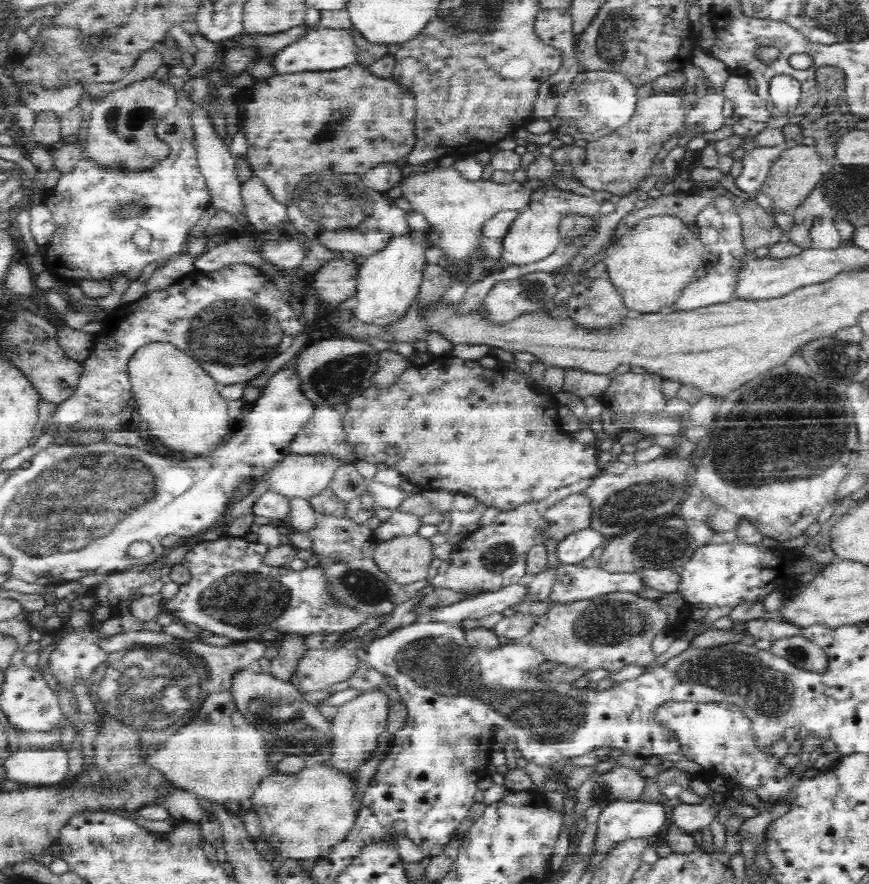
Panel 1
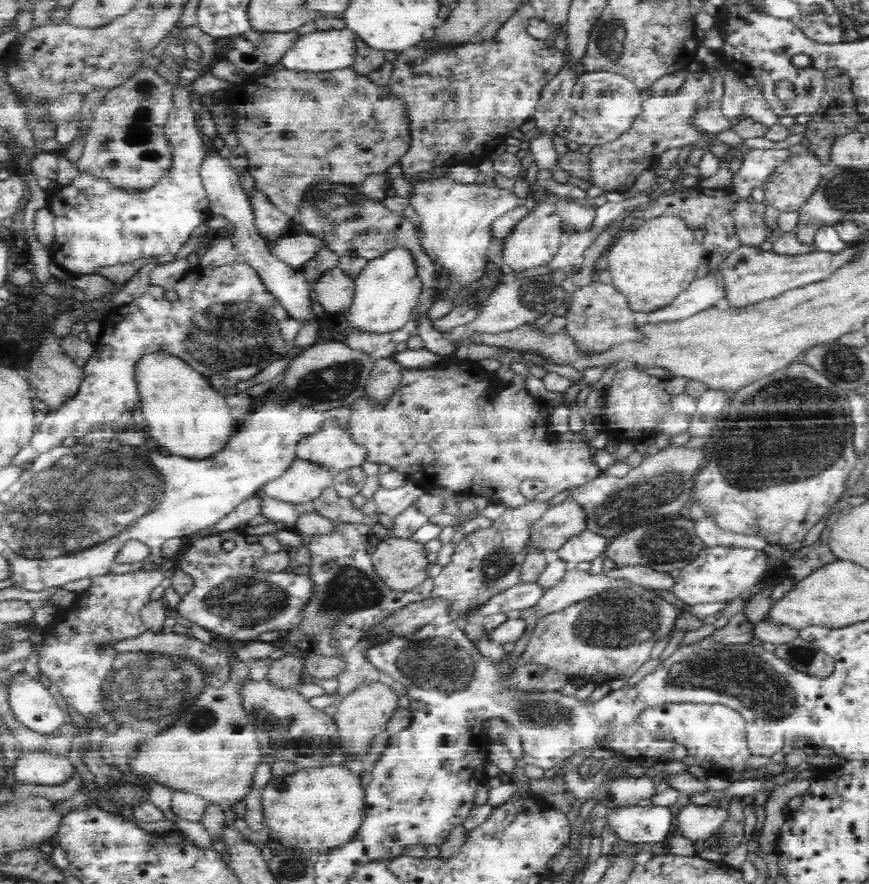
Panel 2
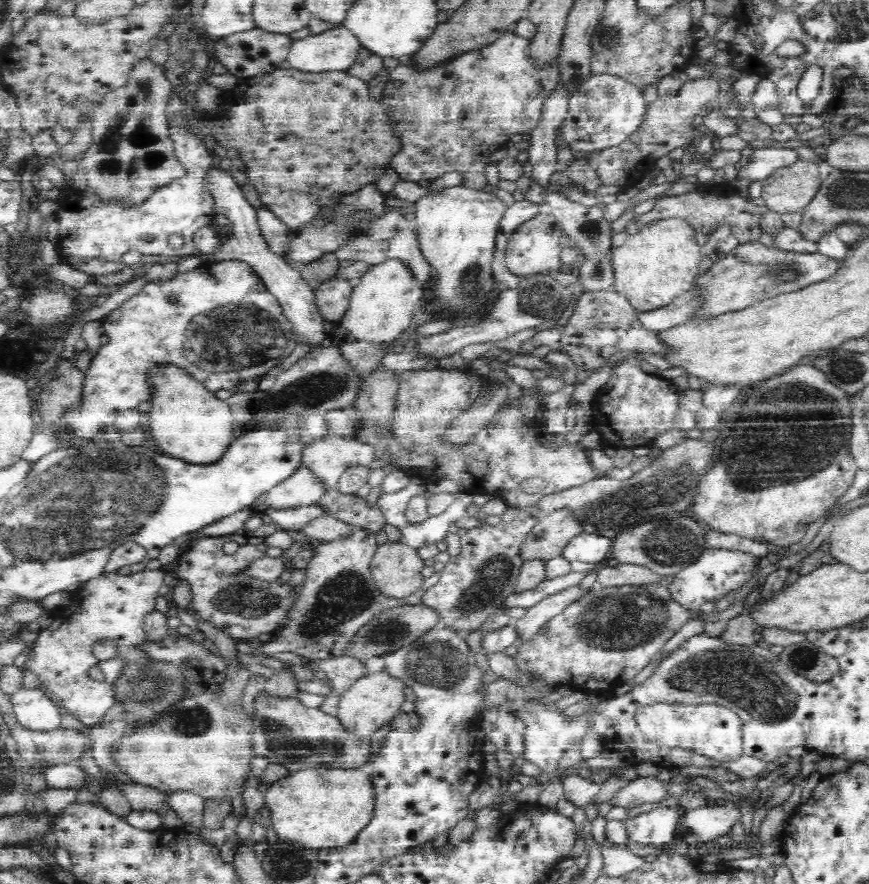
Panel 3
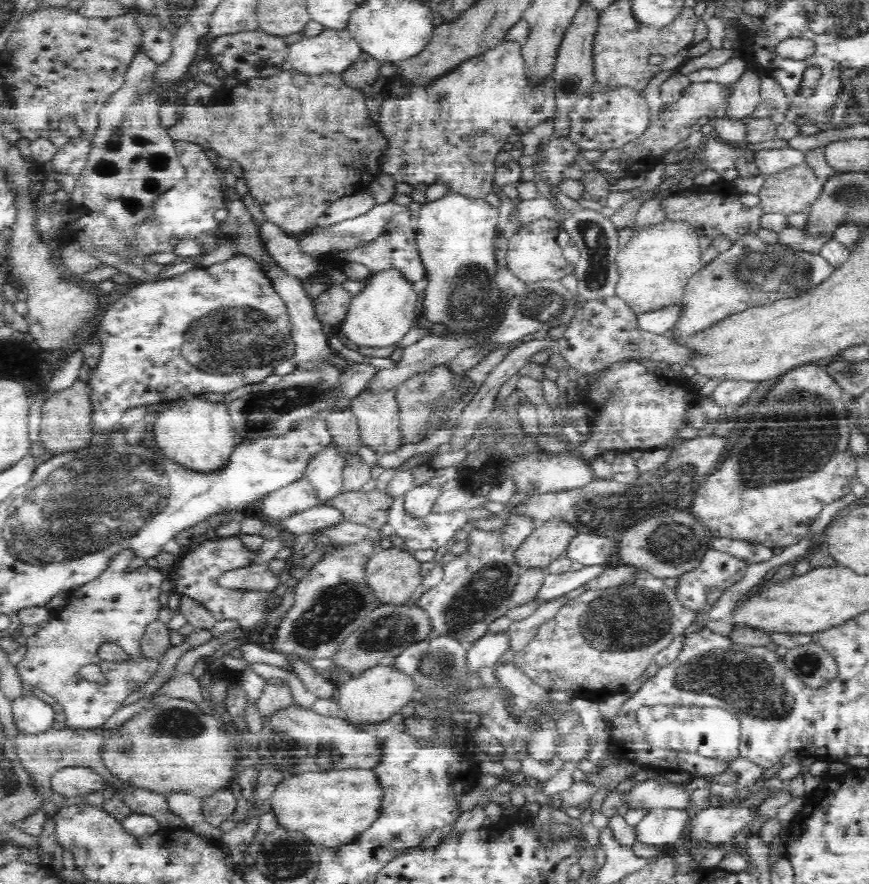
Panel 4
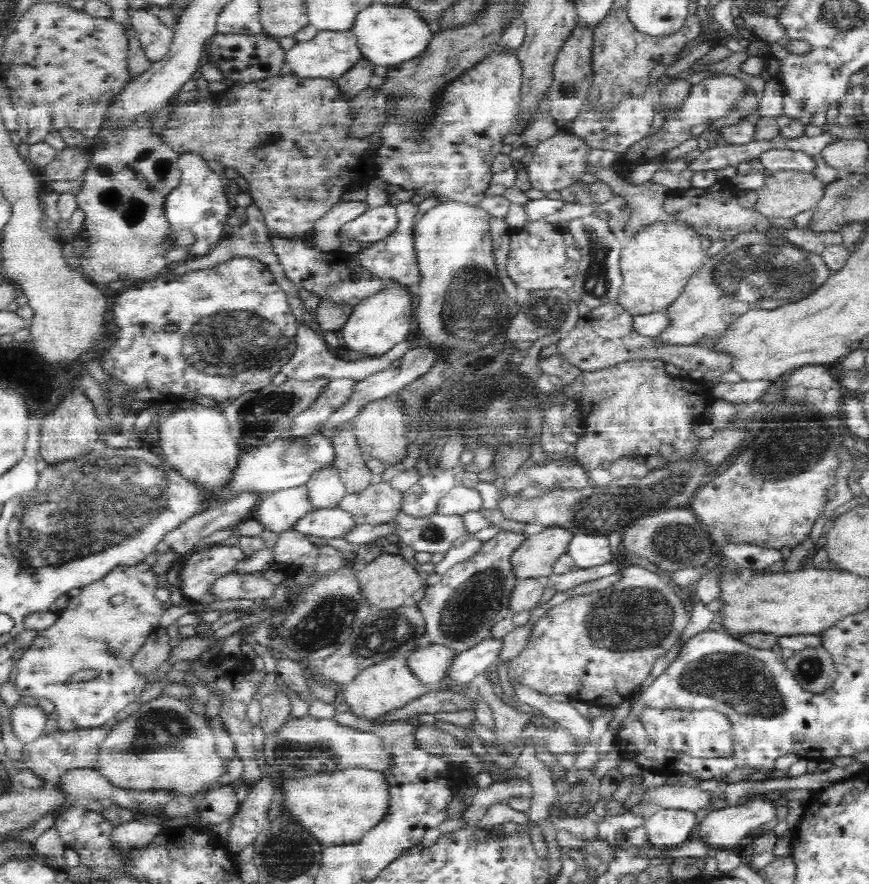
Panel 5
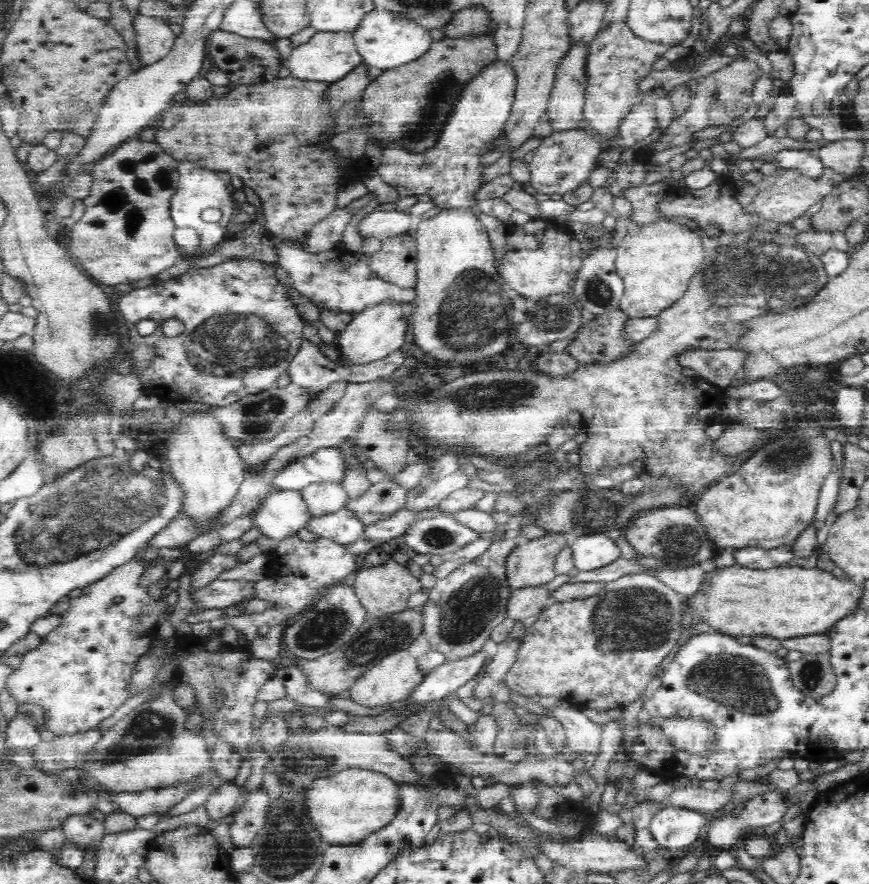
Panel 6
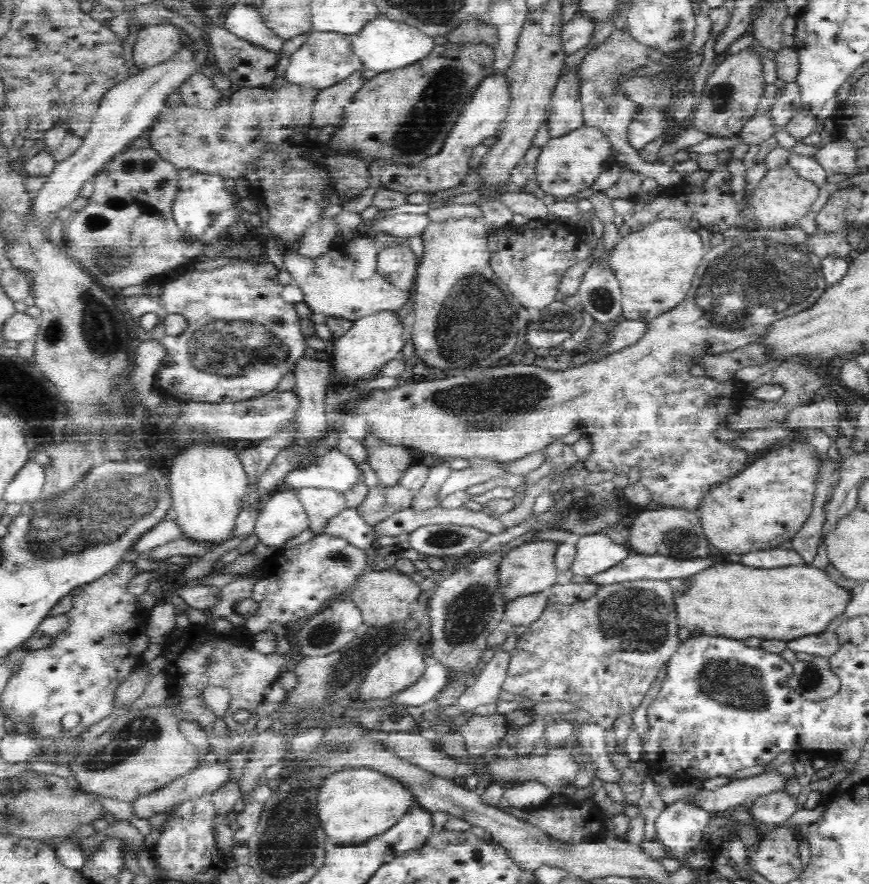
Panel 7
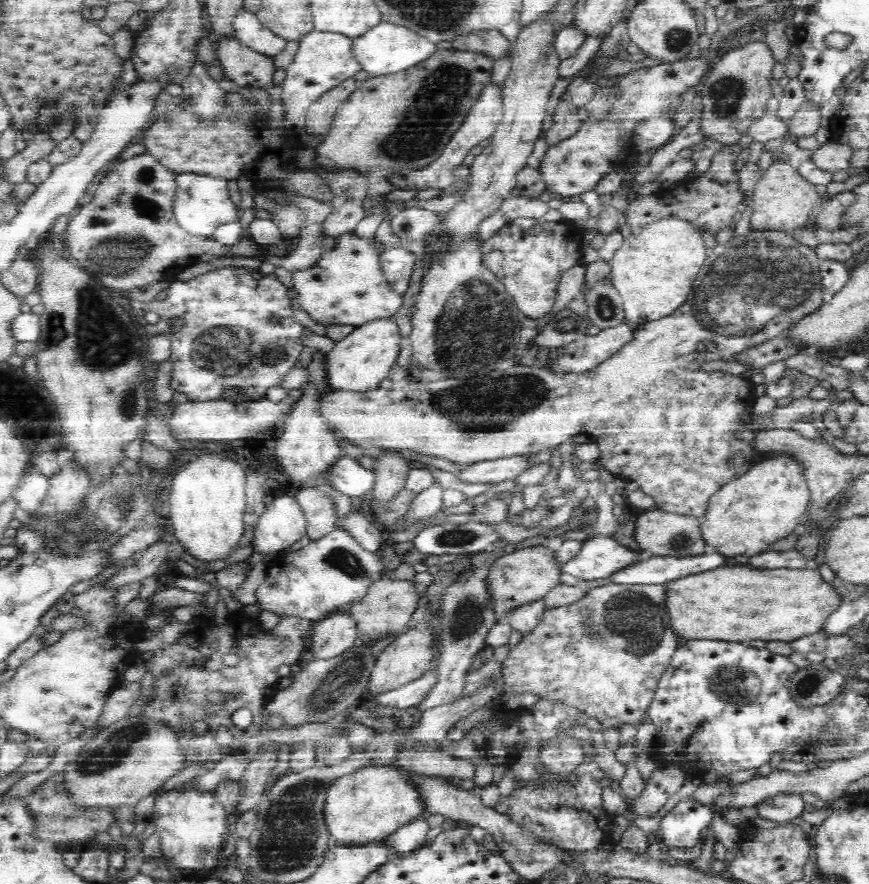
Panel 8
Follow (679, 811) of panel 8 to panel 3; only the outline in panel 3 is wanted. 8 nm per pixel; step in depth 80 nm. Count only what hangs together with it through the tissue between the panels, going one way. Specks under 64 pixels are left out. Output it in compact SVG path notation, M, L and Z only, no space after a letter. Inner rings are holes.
M657 807L636 816L627 815L622 824L628 840L660 847L675 839L680 818L676 807Z

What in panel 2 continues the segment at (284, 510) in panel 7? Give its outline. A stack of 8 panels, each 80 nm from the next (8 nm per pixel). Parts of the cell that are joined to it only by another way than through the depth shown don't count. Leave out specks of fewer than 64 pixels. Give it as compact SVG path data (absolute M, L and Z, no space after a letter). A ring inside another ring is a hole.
M294 457L290 464L270 478L263 487L264 495L268 495L278 500L290 501L310 505L310 502L322 495L322 492L333 485L333 467L326 463L314 462L313 459Z

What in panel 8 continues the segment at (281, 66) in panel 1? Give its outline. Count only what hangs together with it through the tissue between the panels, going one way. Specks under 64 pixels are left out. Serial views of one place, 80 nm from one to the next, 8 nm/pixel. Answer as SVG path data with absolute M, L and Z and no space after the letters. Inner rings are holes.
M312 30L300 39L300 48L287 67L281 96L288 103L288 121L296 130L305 128L307 110L322 94L354 77L362 69L361 62L352 53L353 38L341 33L326 33Z

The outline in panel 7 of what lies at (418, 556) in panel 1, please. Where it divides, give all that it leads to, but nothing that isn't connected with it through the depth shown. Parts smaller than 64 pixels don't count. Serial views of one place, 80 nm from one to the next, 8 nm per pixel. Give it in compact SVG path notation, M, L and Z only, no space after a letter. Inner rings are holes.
M395 566L388 570L368 570L356 580L356 584L349 591L358 608L361 608L364 625L382 627L406 618L411 612L411 604L415 602L422 592L422 588L412 580L408 574L402 574Z

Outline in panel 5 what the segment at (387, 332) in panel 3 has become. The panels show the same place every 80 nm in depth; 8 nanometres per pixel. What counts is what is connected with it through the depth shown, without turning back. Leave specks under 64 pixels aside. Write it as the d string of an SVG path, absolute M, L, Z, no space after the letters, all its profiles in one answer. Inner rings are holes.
M395 278L380 279L382 279L383 288L352 305L350 316L346 319L344 326L338 330L339 337L345 341L345 349L379 356L409 336L412 314L414 314L413 289Z

